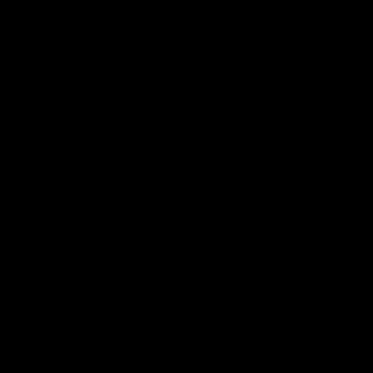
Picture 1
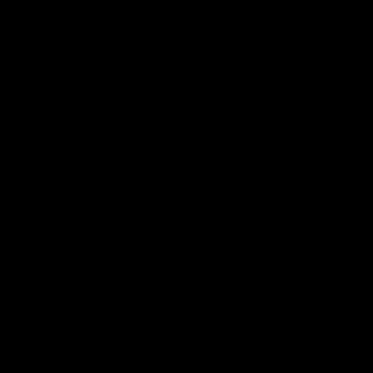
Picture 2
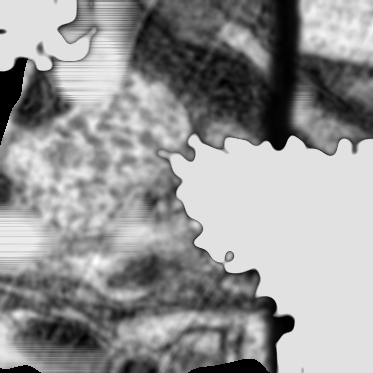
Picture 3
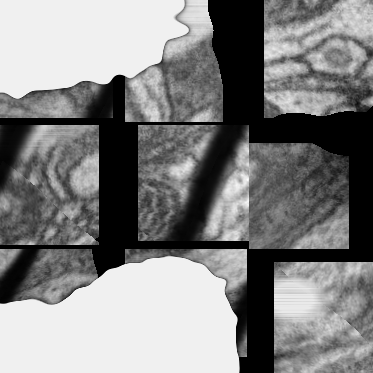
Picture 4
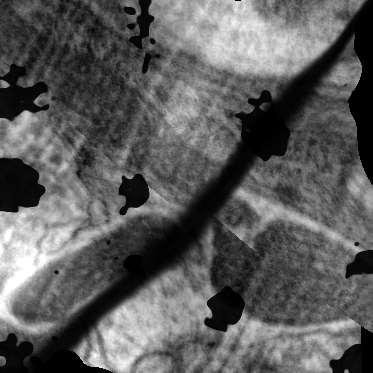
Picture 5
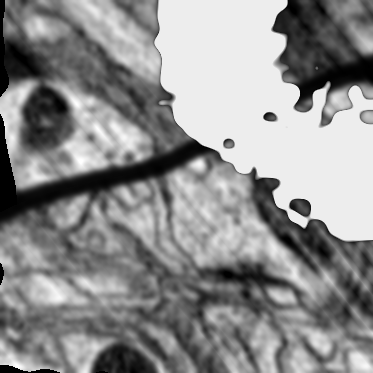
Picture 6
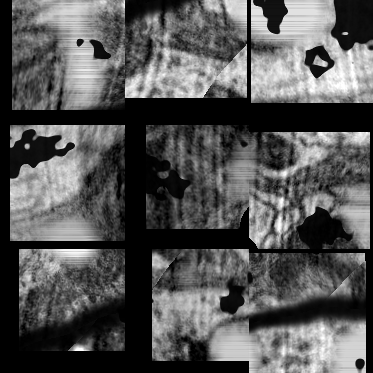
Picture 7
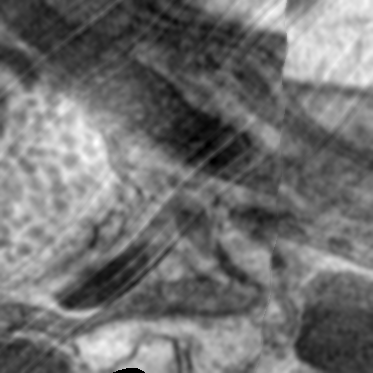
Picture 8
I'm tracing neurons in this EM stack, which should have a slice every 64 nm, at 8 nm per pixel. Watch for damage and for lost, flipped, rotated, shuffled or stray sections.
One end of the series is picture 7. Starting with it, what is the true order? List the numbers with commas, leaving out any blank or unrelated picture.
7, 5, 8, 3, 6, 4

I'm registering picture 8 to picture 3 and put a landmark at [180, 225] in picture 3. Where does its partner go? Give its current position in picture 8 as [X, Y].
[125, 245]

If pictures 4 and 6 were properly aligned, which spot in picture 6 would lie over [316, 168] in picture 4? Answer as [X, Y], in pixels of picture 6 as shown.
[336, 47]

